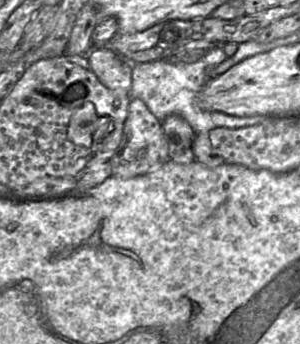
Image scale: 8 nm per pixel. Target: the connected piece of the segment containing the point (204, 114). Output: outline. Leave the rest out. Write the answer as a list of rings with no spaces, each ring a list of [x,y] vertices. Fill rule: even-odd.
[[[214,47],[199,61],[191,64],[171,63],[164,60],[134,63],[130,97],[141,99],[160,122],[171,114],[180,115],[188,122],[195,134],[209,132],[215,128],[241,128],[264,123],[270,118],[269,116],[238,117],[219,111],[206,111],[197,104],[198,94],[210,79],[209,69],[227,58],[223,47]]]

